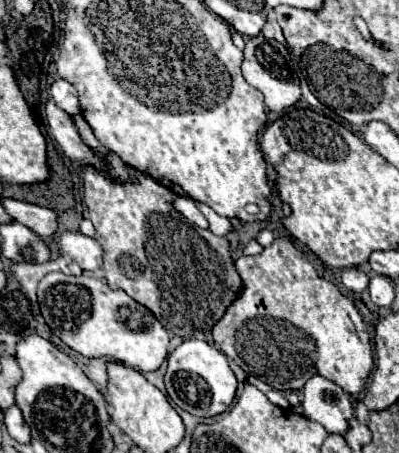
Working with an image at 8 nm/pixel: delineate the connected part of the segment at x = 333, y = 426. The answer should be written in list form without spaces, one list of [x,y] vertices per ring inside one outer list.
[[[313,375],[303,387],[303,415],[325,427],[327,433],[345,435],[349,419],[353,417],[353,405],[349,395],[333,381]]]

